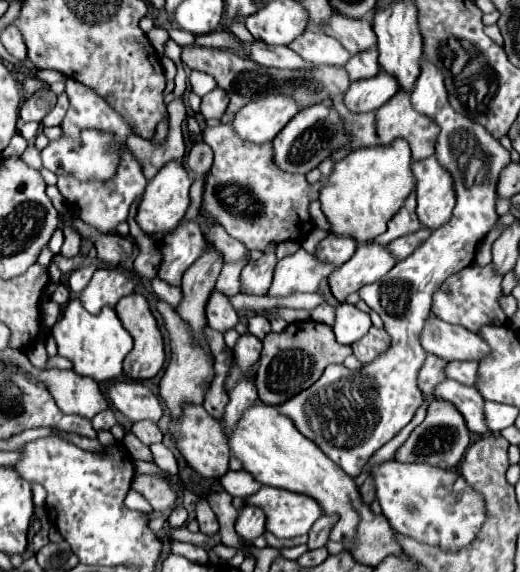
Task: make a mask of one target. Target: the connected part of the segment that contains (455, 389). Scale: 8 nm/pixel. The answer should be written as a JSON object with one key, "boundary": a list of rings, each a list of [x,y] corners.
{"boundary":[[[445,380],[437,386],[435,398],[443,398],[447,402],[451,402],[465,418],[467,422],[467,428],[473,432],[473,434],[489,434],[489,428],[487,428],[487,422],[485,422],[485,412],[483,412],[483,396],[479,394],[477,388],[473,386],[463,386],[455,380]]]}

